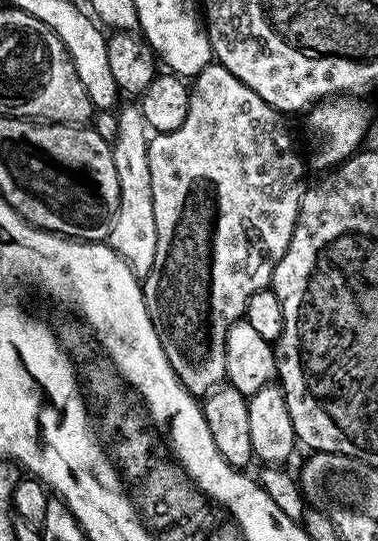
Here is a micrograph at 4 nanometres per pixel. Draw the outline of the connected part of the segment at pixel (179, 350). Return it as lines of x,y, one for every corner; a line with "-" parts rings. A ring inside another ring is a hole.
211,61
192,80
187,105
187,121
174,131
162,131
154,134
149,140
149,164
151,165
151,197
155,201
155,225
158,227
158,244
155,248
155,261
151,271
143,279
145,304
151,317
151,325
155,325
155,333
163,345
163,353
167,353
167,361
184,385
194,397
204,397
226,382
227,369
227,333
233,323
238,322
245,314
245,306
255,293
266,290
273,282
275,265
287,253
287,245
291,241
291,233
295,229
295,221
299,213
301,194
307,186
301,180
307,172
307,163
299,152
293,148
293,135
285,124
286,116
277,111
255,89
247,89
235,73
216,61

